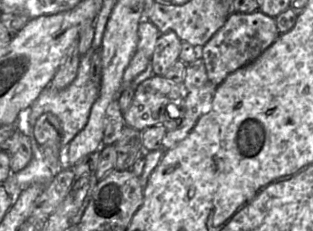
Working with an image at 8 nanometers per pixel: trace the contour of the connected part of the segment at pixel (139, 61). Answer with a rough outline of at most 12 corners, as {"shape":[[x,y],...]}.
{"shape":[[148,19],[138,27],[138,44],[124,71],[121,90],[151,61],[160,34]]}

